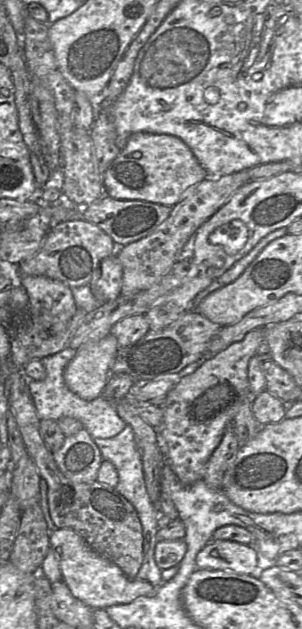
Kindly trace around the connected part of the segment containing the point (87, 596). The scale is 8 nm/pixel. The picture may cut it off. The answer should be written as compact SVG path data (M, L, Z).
M57 528L50 532L50 548L59 556L62 580L72 595L93 609L127 604L140 596L153 596L157 587L137 578L129 578L116 564L94 551L74 530Z

